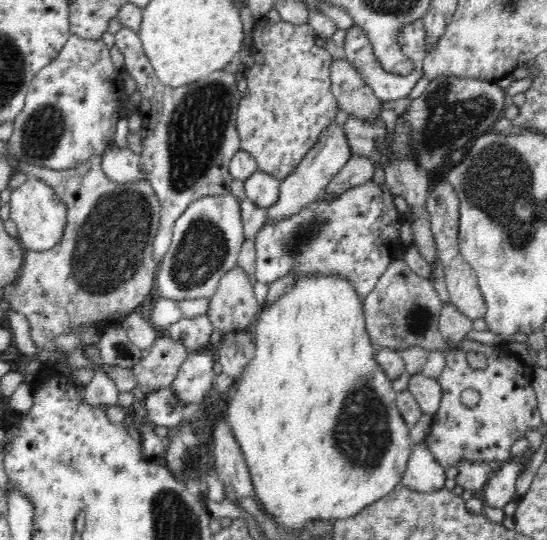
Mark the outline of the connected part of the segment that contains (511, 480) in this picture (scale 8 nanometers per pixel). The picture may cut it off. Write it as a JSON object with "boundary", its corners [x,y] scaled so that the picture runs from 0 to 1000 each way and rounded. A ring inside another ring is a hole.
{"boundary":[[[958,846],[923,854],[912,870],[899,876],[885,906],[885,931],[920,941],[941,922],[943,887],[958,874]]]}

